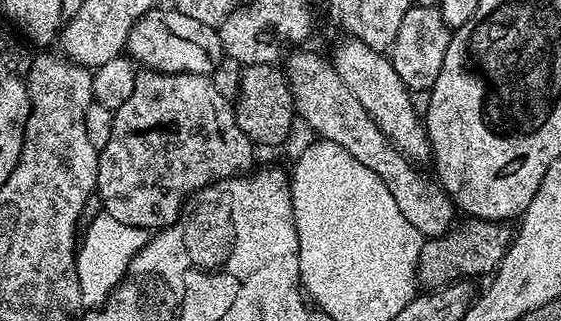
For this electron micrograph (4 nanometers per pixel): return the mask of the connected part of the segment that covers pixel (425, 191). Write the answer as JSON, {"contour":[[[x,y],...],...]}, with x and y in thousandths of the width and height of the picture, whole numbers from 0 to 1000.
{"contour":[[[542,156],[515,159],[503,199],[503,221],[520,271],[520,321],[528,330],[528,361],[542,371],[563,408],[561,421],[569,433],[610,455],[610,467],[638,492],[645,517],[674,542],[688,592],[695,592],[702,629],[709,629],[717,679],[724,679],[724,692],[731,692],[731,704],[738,704],[750,738],[791,735],[807,720],[816,685],[816,651],[783,570],[768,558],[763,564],[752,539],[742,536],[743,514],[717,483],[699,439],[688,430],[688,417],[681,417],[667,368],[652,355],[652,330],[645,330],[645,318],[638,318],[638,305],[624,293],[624,268],[617,268],[610,243],[602,243],[579,178],[576,187],[563,162],[535,159]]]}

